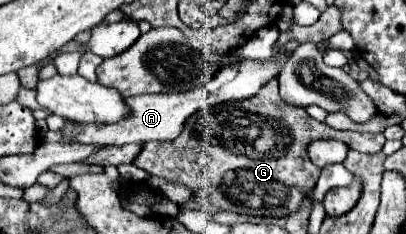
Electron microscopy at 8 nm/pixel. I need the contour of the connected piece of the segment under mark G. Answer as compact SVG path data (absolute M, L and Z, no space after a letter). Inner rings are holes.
M272 81L264 85L252 99L220 103L216 107L198 111L188 119L182 135L176 137L174 143L144 143L144 149L136 157L134 165L170 183L186 185L194 197L204 199L220 209L258 217L282 217L300 207L300 201L320 177L321 169L306 156L308 143L316 139L340 140L350 149L368 154L382 151L386 141L382 133L340 131L312 119L306 109L284 103L278 95L278 81ZM180 147L196 149L208 157L206 165L192 167L192 163L186 163L182 177Z

